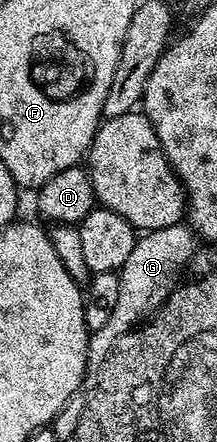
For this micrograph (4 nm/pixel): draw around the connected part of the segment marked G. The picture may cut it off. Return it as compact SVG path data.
M184 222L163 229L146 231L138 238L119 272L119 301L115 304L110 319L104 323L103 329L90 334L89 356L85 366L84 386L86 388L96 388L97 378L103 369L103 361L107 361L119 337L123 337L128 331L146 322L178 286L177 274L184 269L185 262L192 257L193 250L197 247L196 242L198 243L198 240L195 238L193 228Z

